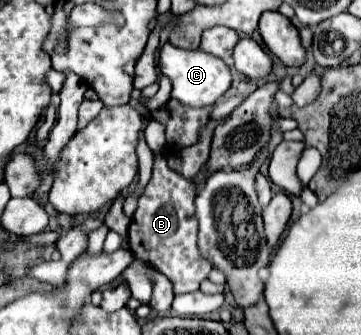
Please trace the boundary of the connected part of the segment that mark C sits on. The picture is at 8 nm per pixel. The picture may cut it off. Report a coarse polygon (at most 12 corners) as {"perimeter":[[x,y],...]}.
{"perimeter":[[159,51],[171,97],[213,105],[231,85],[229,67],[205,51]]}

